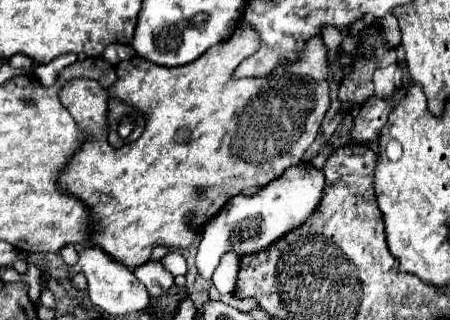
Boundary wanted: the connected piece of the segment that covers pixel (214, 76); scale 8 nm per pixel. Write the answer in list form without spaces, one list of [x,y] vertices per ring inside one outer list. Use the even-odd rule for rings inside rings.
[[[241,24],[229,40],[219,42],[219,46],[211,46],[199,62],[165,68],[135,56],[117,64],[117,82],[109,88],[109,92],[105,92],[95,80],[69,80],[61,88],[59,100],[67,106],[71,116],[75,116],[79,130],[87,130],[87,142],[83,142],[81,150],[77,150],[71,156],[71,162],[67,162],[61,170],[59,188],[89,208],[93,218],[91,246],[101,248],[127,268],[137,268],[147,262],[153,246],[189,248],[195,230],[185,224],[187,216],[193,216],[195,222],[203,226],[235,194],[241,194],[241,190],[251,186],[261,188],[279,178],[289,166],[301,162],[305,150],[319,132],[325,112],[329,110],[329,66],[323,40],[321,36],[311,38],[297,64],[281,66],[267,78],[233,80],[231,70],[235,70],[239,62],[251,56],[257,48],[259,34],[251,26]],[[109,96],[131,104],[145,118],[143,134],[119,150],[107,144]],[[197,188],[203,190],[203,196],[197,196]]]

